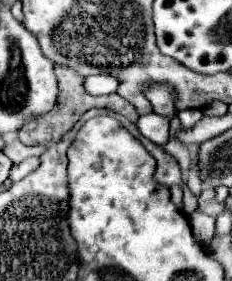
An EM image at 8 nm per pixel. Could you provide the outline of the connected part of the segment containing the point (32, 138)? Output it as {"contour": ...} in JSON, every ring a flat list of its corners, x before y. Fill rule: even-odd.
{"contour":[[56,66,56,76,58,76,58,102,56,106,50,110,50,114,46,114,44,118,38,118,36,126,34,122,30,122,28,126,24,126,24,130,20,130,20,138,24,144,48,144,48,142,56,142,60,140,78,120,80,116,90,110,90,108,108,108,112,112,118,112,122,116,126,116,130,122,136,122,138,120,138,114,136,114,136,108,126,102,124,98,120,98,118,94,108,94,108,96,90,96,84,92,82,88,82,78,78,74,72,74,72,70,64,68,64,66]]}

